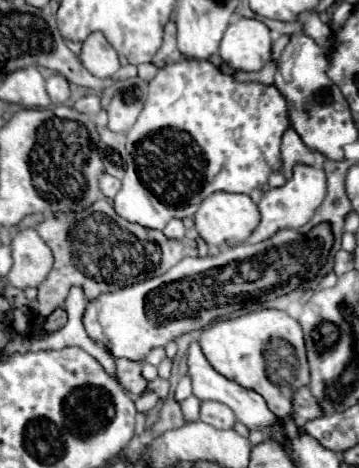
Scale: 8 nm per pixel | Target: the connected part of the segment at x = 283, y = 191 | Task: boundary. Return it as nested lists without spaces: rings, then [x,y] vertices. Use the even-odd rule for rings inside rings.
[[[297,165],[293,169],[293,179],[287,181],[283,187],[269,189],[263,199],[259,201],[259,211],[261,211],[261,223],[257,229],[251,233],[247,243],[259,243],[265,241],[267,237],[273,237],[277,229],[301,229],[309,219],[313,217],[313,211],[321,205],[327,193],[327,179],[321,169],[307,167],[307,165]]]

